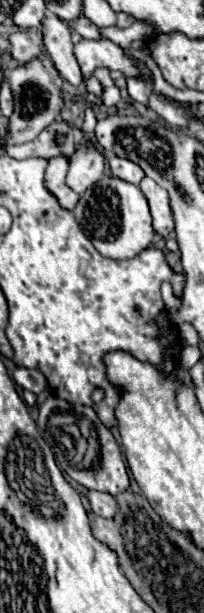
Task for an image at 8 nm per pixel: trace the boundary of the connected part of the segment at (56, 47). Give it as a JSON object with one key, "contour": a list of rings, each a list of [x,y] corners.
{"contour":[[[48,16],[42,22],[42,38],[44,46],[58,68],[60,76],[72,84],[80,86],[84,82],[84,76],[80,74],[80,64],[76,62],[76,56],[72,54],[72,40],[70,40],[70,28],[66,22],[62,22],[56,16]]]}

